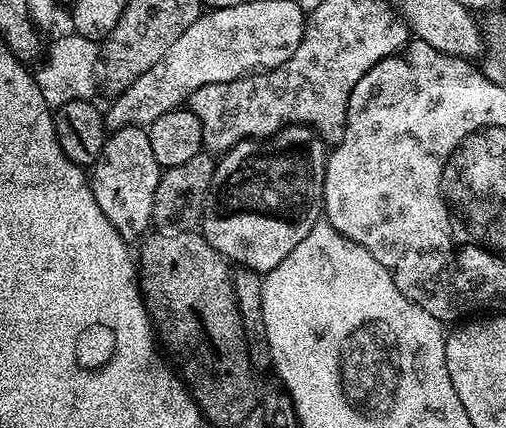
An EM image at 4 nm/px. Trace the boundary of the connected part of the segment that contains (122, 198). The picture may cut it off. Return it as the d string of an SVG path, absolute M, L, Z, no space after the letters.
M123 127L108 134L97 161L90 168L89 178L93 197L97 197L97 205L101 205L101 213L109 217L113 229L117 229L123 239L138 240L152 226L153 197L160 174L159 162L153 157L153 148L149 146L144 128Z

